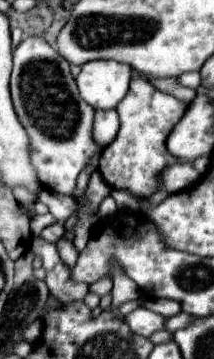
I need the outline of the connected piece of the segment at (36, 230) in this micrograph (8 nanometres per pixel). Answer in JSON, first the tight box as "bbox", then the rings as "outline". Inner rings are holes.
{"bbox":[30,213,56,237],"outline":[[[46,213],[46,215],[34,215],[34,217],[32,217],[32,221],[30,221],[32,235],[34,235],[34,237],[38,237],[38,235],[40,235],[40,231],[42,231],[44,227],[52,225],[52,223],[56,223],[56,219],[54,219],[50,213]]]}

